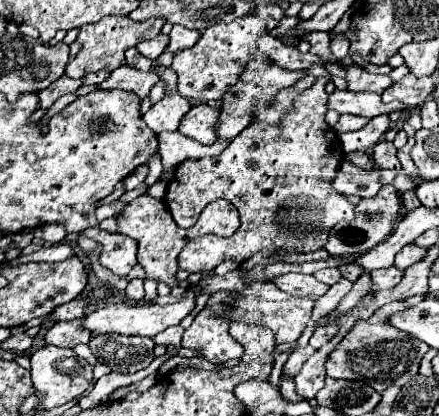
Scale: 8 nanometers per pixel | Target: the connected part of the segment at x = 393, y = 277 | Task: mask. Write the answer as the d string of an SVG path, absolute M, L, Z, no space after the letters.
M387 267L387 269L375 269L371 271L371 283L373 283L373 291L379 289L393 289L399 281L401 281L403 273L397 267Z

